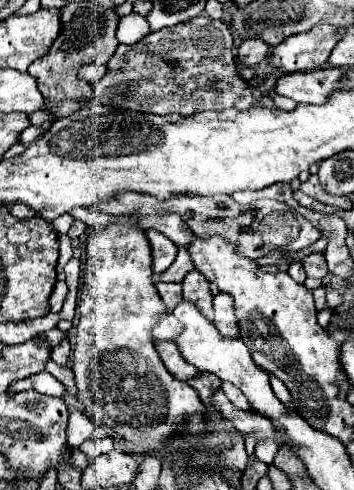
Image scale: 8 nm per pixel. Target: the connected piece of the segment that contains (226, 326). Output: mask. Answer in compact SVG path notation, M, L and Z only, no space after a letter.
M226 294L214 296L214 326L222 336L230 336L230 338L238 336L238 322L234 316L232 300Z

